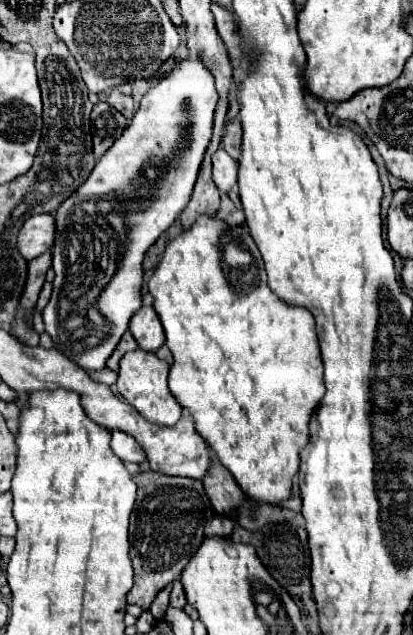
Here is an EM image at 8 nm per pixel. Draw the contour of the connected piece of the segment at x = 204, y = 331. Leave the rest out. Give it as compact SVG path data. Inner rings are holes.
M199 215L195 223L181 231L181 235L173 237L167 241L167 247L163 251L163 257L159 265L155 267L151 279L147 281L147 289L153 295L153 309L157 311L165 335L167 335L167 347L173 353L173 365L169 371L169 389L177 397L177 401L189 411L189 415L195 419L195 427L199 435L207 441L207 445L215 451L223 467L235 477L239 487L253 499L265 501L271 505L279 505L281 501L289 499L291 495L291 485L293 477L299 469L299 449L307 443L307 421L311 419L311 413L319 405L325 385L323 385L323 363L321 363L321 353L319 353L319 343L317 343L317 333L315 333L315 321L313 315L305 307L297 305L285 305L281 297L277 297L263 275L263 271L223 271L223 257L221 257L221 237L227 231L225 221L219 217L211 215Z

